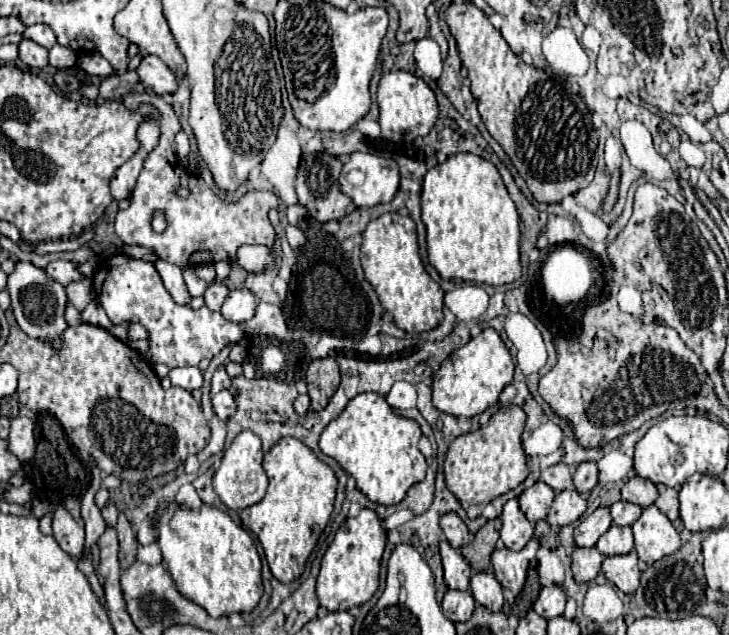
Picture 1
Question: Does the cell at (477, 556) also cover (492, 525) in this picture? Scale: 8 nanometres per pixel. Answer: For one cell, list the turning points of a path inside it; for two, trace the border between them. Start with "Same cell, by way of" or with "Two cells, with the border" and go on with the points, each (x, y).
Same cell, by way of (478, 541)

